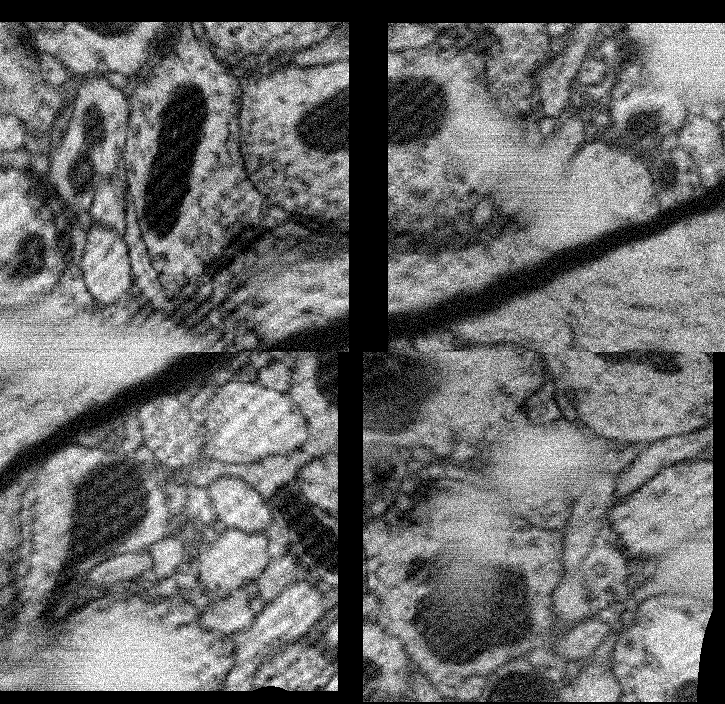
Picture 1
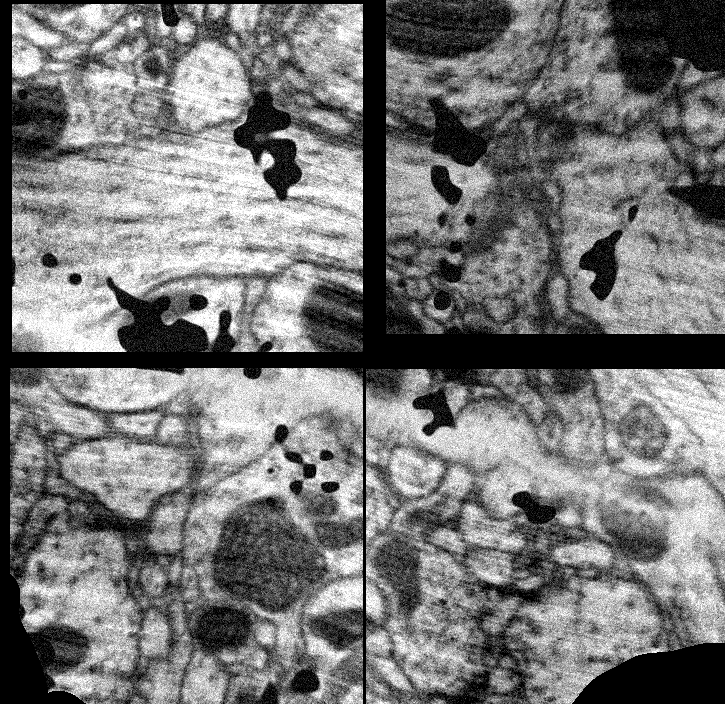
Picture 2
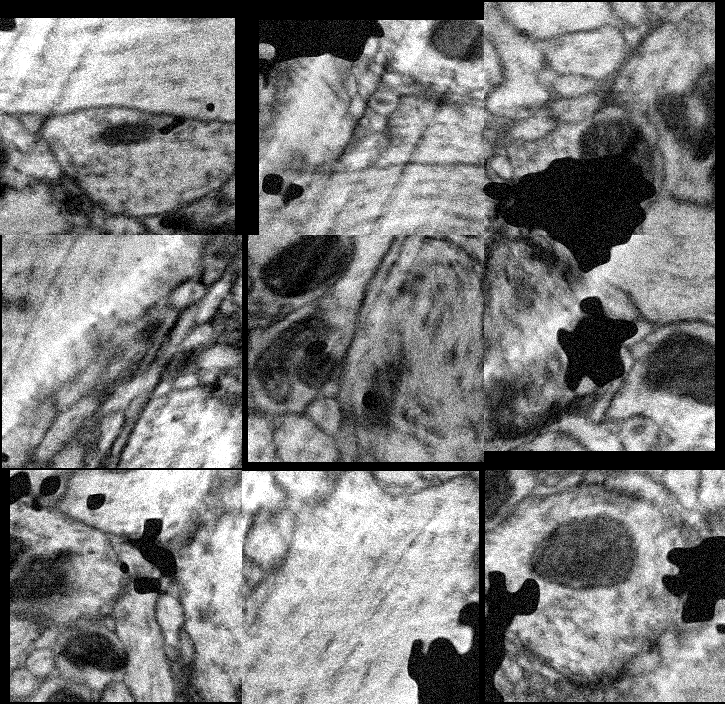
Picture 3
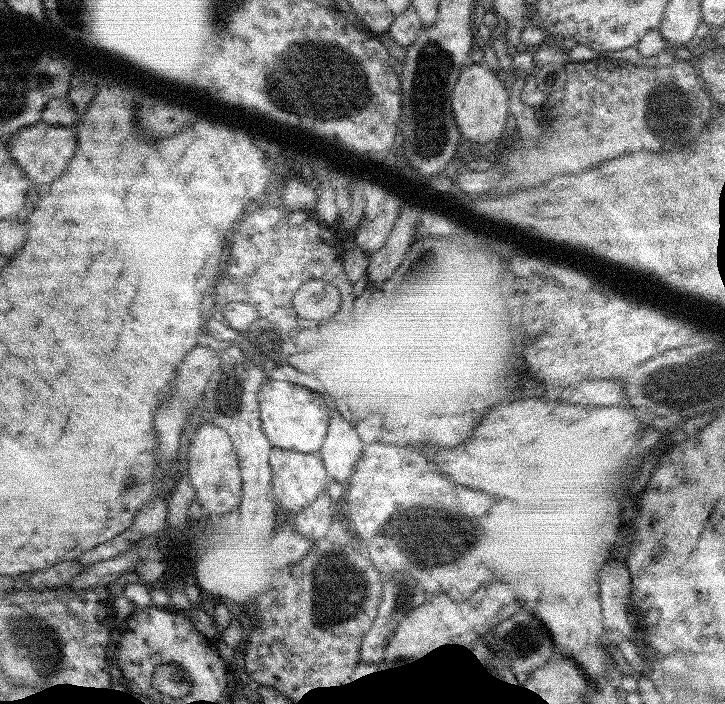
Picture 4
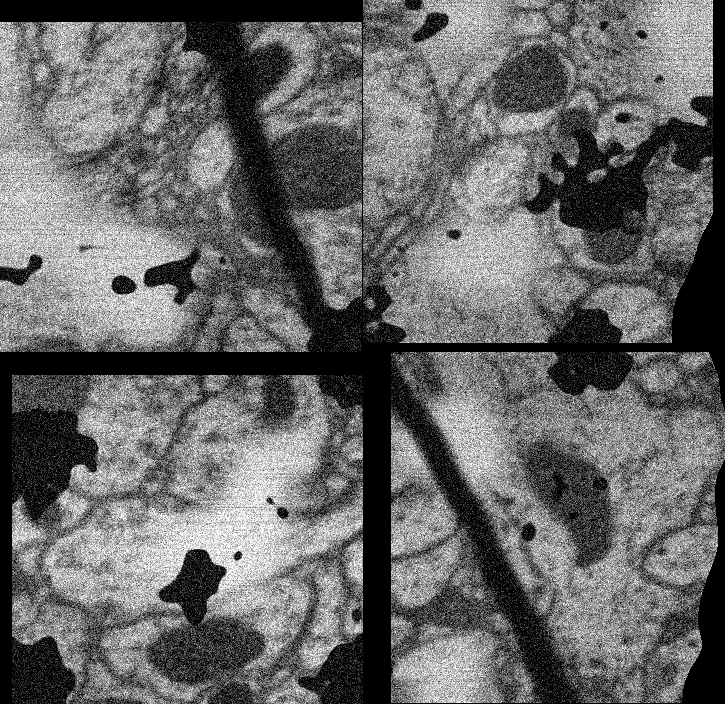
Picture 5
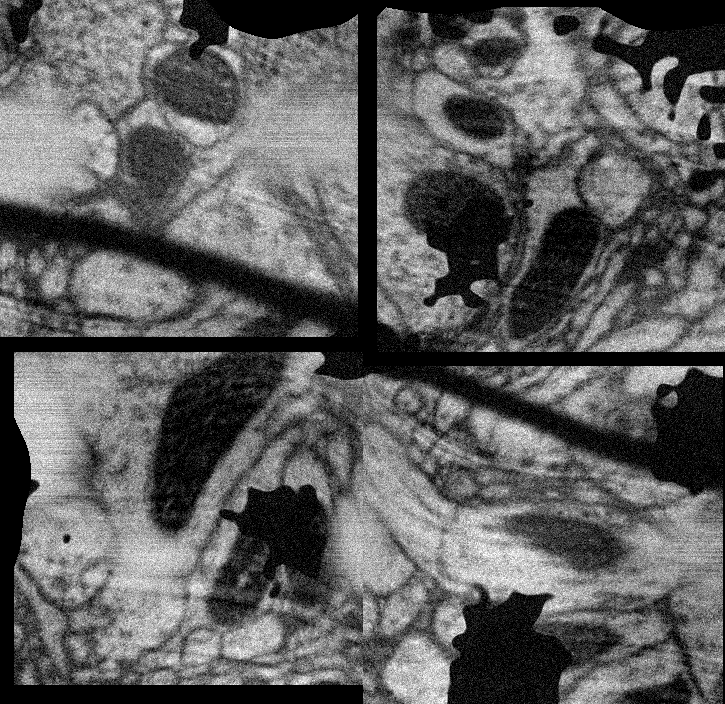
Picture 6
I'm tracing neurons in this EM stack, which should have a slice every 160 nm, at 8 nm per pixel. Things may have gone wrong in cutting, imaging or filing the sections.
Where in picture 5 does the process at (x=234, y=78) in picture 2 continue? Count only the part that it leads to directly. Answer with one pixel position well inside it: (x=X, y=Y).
(x=212, y=152)

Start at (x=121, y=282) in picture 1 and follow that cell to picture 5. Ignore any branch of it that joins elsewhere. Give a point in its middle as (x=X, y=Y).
(x=557, y=291)

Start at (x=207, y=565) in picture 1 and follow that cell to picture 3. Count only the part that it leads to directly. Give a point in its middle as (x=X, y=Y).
(x=521, y=98)

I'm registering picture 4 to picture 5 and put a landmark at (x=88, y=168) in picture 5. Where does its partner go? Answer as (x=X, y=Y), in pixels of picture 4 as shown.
(x=595, y=69)

